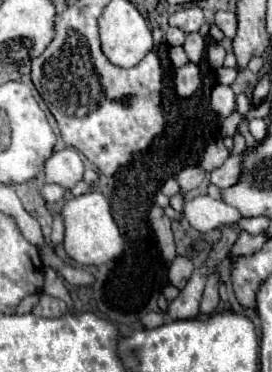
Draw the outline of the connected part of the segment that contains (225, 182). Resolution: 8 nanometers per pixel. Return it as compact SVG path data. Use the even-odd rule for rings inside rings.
M229 155L227 161L211 171L211 183L225 189L231 187L239 181L239 173L241 173L241 157L239 155Z

